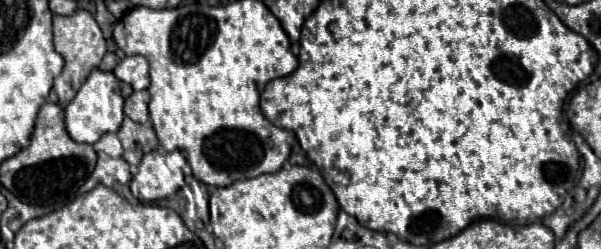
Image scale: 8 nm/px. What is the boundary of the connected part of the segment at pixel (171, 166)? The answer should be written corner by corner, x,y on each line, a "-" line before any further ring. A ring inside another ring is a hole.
181,151
145,153
139,163
139,173
131,179
131,193
139,201
163,199
185,185
183,165
185,155

